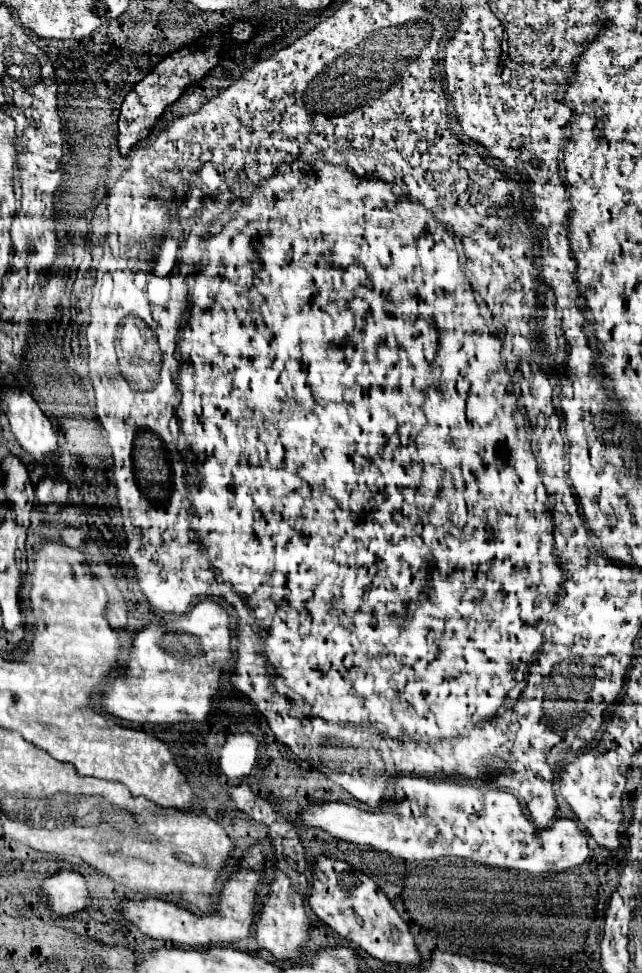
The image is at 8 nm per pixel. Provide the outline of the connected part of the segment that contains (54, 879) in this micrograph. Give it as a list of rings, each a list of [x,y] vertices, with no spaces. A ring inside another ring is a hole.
[[[58,871],[42,885],[44,895],[50,901],[50,909],[56,915],[72,915],[90,903],[86,883],[76,871]]]

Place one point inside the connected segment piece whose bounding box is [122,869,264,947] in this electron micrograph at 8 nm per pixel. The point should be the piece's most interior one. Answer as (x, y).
(234, 917)

